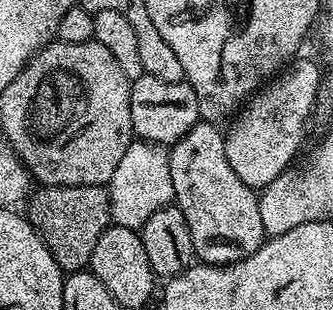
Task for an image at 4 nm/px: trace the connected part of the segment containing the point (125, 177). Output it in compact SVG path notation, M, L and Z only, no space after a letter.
M131 143L128 151L124 151L124 159L120 159L120 167L116 167L108 183L108 192L113 224L141 230L145 221L152 219L160 207L174 201L169 152L149 143Z

